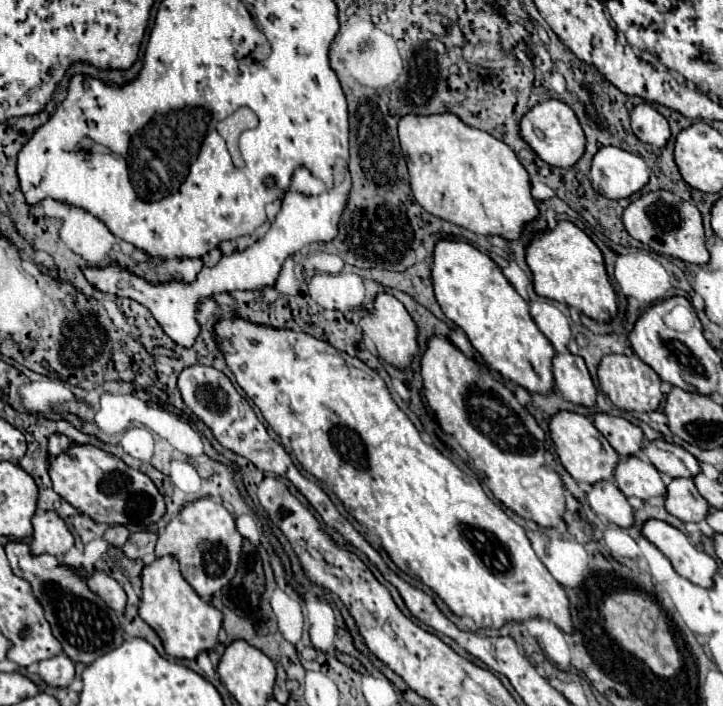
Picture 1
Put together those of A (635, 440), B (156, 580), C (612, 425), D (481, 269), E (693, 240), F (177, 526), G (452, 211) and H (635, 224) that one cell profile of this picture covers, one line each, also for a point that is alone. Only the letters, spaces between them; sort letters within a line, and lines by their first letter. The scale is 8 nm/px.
A C
B
D
E H
F
G

